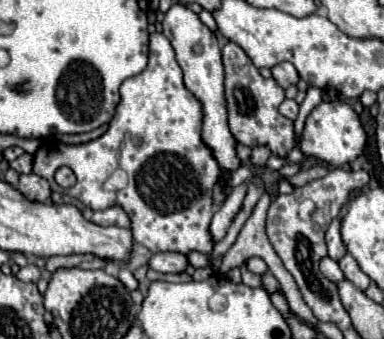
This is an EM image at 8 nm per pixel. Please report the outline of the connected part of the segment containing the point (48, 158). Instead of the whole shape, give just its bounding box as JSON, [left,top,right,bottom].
[34,33,220,253]

